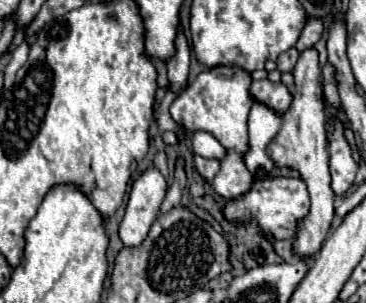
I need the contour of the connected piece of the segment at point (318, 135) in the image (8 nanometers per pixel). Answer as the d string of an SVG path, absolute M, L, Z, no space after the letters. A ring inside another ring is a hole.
M305 50L295 68L295 90L293 90L293 104L283 116L283 128L281 132L271 140L269 154L277 166L289 166L295 168L301 178L305 180L311 196L311 210L301 220L297 230L297 240L293 244L293 250L305 258L311 258L319 252L323 240L329 236L331 220L333 220L333 202L335 192L331 190L331 176L329 176L329 152L327 152L327 130L325 122L327 116L323 112L323 100L321 100L321 86L319 86L319 62L317 62L317 50Z

